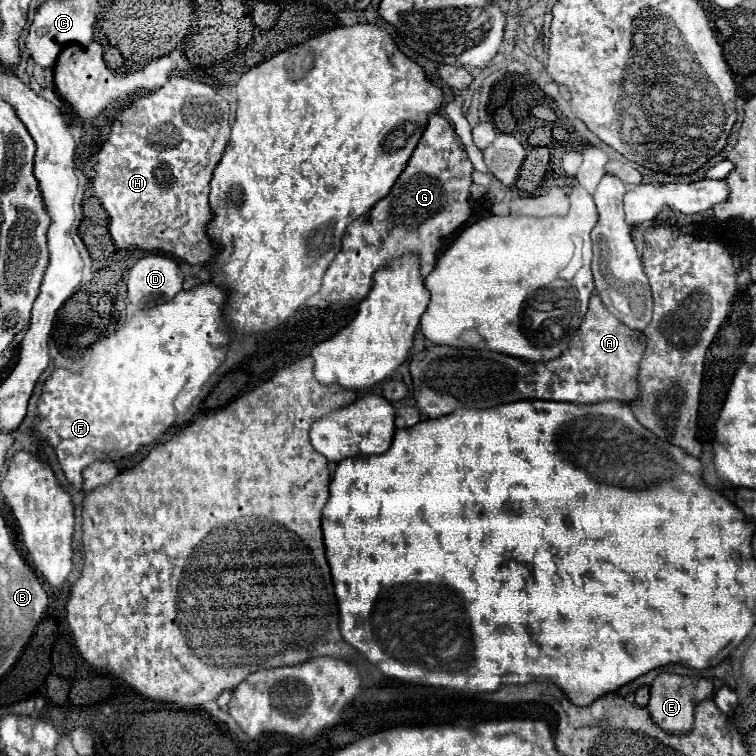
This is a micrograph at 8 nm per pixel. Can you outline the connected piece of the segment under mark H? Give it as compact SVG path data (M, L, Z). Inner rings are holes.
M173 76L165 86L132 102L119 114L107 142L97 150L97 154L91 156L91 152L81 152L81 142L77 144L75 174L79 178L79 190L75 206L101 204L103 212L109 216L107 232L119 250L137 246L141 250L181 258L189 264L205 264L217 256L217 246L207 234L207 224L213 218L213 210L209 208L209 182L215 164L221 160L229 142L229 132L229 104L215 92L215 88Z

